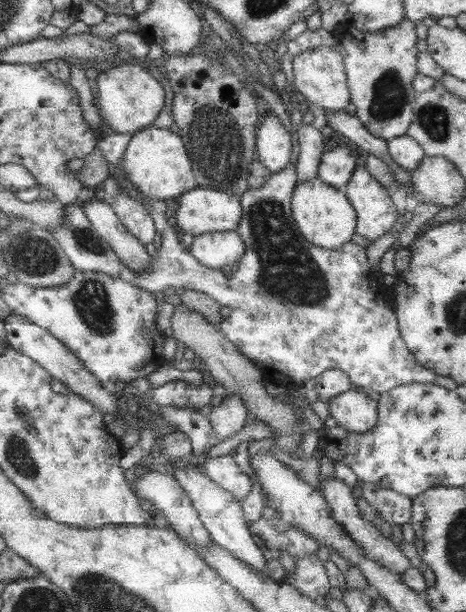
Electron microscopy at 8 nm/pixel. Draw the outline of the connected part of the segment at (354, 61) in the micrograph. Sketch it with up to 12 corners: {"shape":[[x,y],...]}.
{"shape":[[421,20],[335,35],[355,116],[407,134]]}

